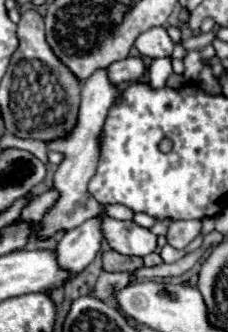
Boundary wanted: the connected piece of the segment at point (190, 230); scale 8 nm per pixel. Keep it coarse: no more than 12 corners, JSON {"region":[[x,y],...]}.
{"region":[[174,221],[168,245],[184,249],[200,233],[200,221]]}

